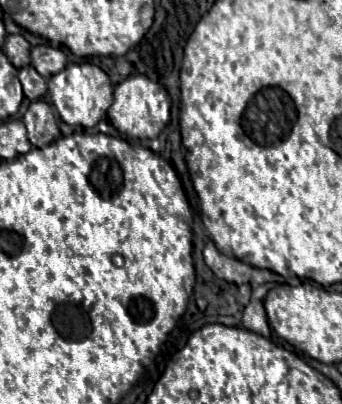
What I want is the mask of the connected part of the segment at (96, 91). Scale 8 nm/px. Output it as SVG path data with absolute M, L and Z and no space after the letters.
M68 63L64 71L52 75L48 79L48 91L52 105L56 107L60 119L68 125L82 125L94 127L112 105L112 83L108 75L92 63Z

